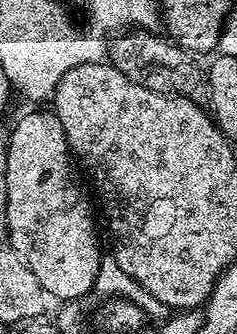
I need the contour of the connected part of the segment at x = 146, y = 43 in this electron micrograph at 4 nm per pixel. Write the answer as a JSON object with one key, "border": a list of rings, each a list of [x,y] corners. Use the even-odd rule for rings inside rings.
{"border":[[[133,28],[120,33],[108,45],[108,61],[133,83],[148,88],[151,92],[177,94],[199,106],[208,107],[211,93],[206,67],[200,65],[195,59],[198,57],[190,51],[153,33],[155,32],[145,28]]]}

